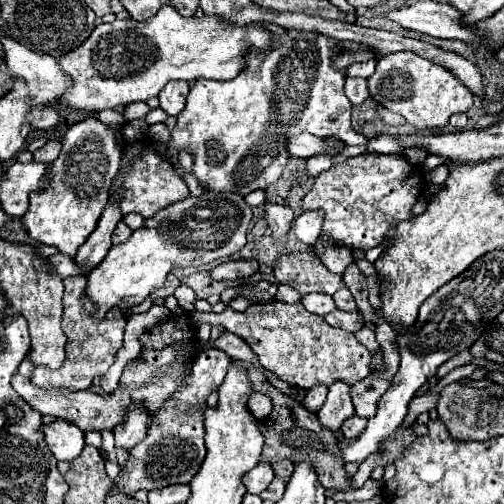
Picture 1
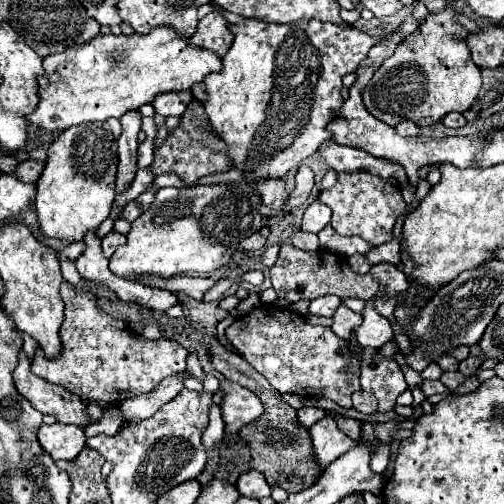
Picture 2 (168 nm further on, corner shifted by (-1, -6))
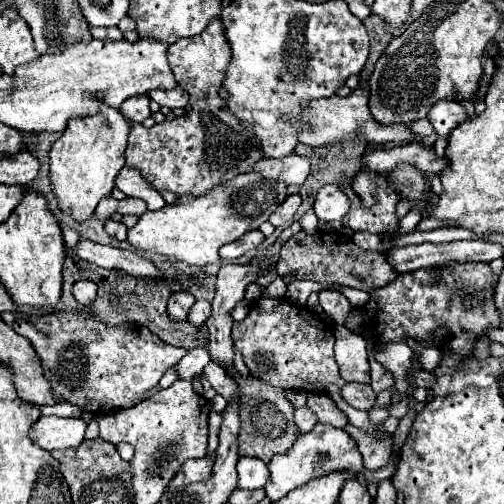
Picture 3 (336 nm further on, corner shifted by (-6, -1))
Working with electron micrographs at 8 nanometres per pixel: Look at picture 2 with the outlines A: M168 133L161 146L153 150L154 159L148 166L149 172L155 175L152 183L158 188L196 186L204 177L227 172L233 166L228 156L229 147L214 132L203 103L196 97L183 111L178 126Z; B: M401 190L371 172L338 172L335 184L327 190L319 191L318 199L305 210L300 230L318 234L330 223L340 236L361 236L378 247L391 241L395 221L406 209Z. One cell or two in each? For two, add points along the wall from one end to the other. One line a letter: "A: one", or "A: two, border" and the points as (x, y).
A: two, border (155, 176), (172, 172), (184, 186)
B: two, border (317, 199), (330, 209), (330, 222)

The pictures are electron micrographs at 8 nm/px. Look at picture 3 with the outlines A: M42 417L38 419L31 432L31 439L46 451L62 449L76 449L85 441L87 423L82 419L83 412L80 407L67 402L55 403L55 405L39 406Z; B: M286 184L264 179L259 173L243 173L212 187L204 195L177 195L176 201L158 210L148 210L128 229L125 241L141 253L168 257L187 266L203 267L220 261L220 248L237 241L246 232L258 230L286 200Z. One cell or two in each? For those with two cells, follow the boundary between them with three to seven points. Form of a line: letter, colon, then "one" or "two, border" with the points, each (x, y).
A: two, border (42, 416), (54, 415), (80, 418)
B: one

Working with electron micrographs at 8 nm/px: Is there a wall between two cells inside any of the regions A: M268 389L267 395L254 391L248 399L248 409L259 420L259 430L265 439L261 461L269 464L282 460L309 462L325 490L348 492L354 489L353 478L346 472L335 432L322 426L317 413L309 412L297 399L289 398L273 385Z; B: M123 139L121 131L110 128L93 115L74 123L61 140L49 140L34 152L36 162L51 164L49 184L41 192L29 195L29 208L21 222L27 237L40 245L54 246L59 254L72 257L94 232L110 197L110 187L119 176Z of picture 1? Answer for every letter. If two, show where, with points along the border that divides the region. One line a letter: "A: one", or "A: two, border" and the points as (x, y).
A: two, border (267, 394), (272, 404), (271, 411), (259, 421)
B: two, border (60, 140), (61, 148), (59, 154), (51, 162), (51, 165)

